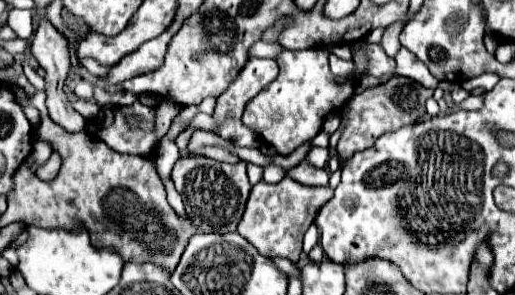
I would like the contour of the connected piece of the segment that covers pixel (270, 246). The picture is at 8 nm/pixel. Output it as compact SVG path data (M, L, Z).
M284 177L276 185L268 185L260 181L252 187L250 199L244 211L244 217L238 225L238 233L248 239L264 257L288 257L292 263L298 261L302 253L302 237L308 227L314 223L316 213L320 211L322 203L330 199L334 191L326 187L308 187L290 177Z

